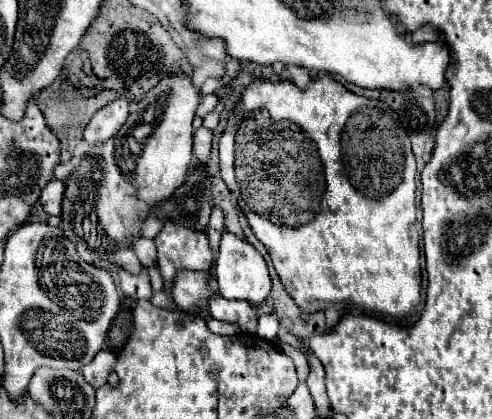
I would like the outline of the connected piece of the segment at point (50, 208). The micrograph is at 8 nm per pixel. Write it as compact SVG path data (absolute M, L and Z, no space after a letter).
M50 181L40 195L42 209L48 215L60 215L60 203L62 203L62 193L64 193L64 181Z

